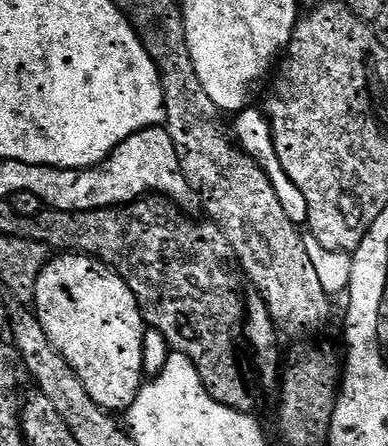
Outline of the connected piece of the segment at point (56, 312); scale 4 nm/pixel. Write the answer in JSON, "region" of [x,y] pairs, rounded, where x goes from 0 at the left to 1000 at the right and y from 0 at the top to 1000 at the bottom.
{"region":[[[144,572],[95,623],[85,700],[124,753],[144,751],[142,735],[162,735],[157,791],[201,839],[229,892],[284,928],[325,926],[374,859],[374,729],[353,668],[314,623],[237,574]]]}

